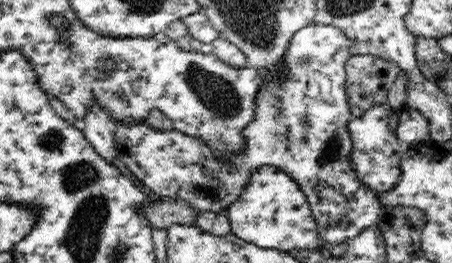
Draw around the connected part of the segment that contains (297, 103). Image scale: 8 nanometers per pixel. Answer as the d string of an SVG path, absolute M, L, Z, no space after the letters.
M312 23L296 31L289 43L289 50L285 53L285 70L282 70L281 74L262 75L265 79L265 90L261 91L261 95L257 95L257 110L253 121L241 131L241 135L249 139L249 142L245 143L246 151L242 151L242 155L238 155L238 159L230 163L230 167L227 167L227 163L221 165L219 159L211 155L210 146L206 146L206 142L202 142L200 138L188 136L176 129L156 131L147 121L114 121L114 148L118 159L162 200L181 199L197 211L211 213L225 212L240 198L249 178L260 167L276 166L286 172L304 192L323 245L348 244L352 237L377 225L383 206L379 193L365 189L359 183L358 174L355 174L351 167L352 142L346 127L353 114L346 94L344 65L351 56L349 51L352 46L353 41L334 26Z

